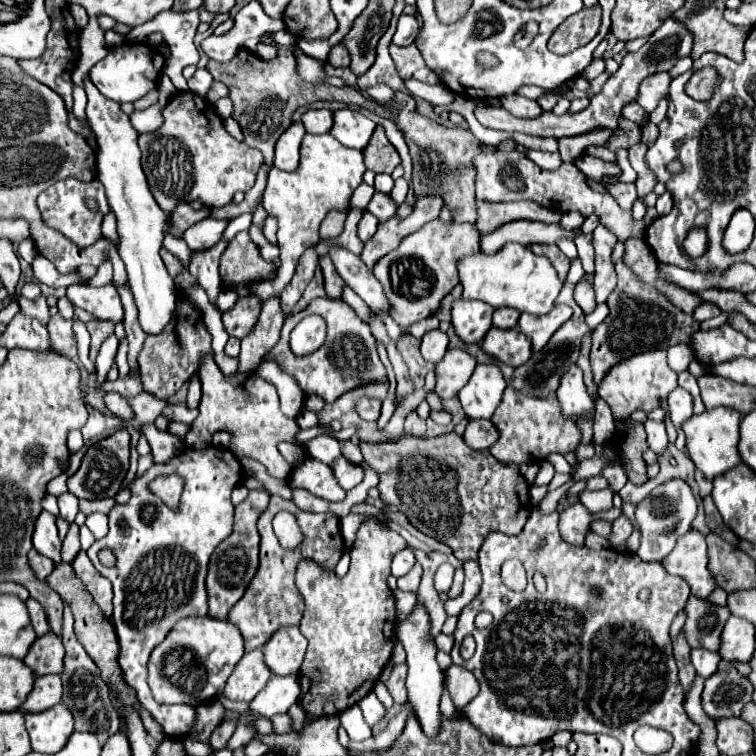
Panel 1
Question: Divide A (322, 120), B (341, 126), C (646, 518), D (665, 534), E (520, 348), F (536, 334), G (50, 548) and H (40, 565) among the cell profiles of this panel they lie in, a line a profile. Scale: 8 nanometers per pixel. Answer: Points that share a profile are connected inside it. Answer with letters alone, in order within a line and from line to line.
A
B
C D
E
F
G
H

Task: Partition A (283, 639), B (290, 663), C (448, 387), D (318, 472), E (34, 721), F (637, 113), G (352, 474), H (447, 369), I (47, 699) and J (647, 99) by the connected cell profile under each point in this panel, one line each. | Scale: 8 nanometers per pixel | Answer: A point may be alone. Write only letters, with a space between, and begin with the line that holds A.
A B
C H
D
E
F
G
I
J

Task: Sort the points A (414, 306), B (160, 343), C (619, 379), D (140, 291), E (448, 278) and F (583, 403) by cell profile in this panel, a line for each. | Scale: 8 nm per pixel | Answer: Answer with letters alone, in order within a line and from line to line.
A E
B
C
D
F

